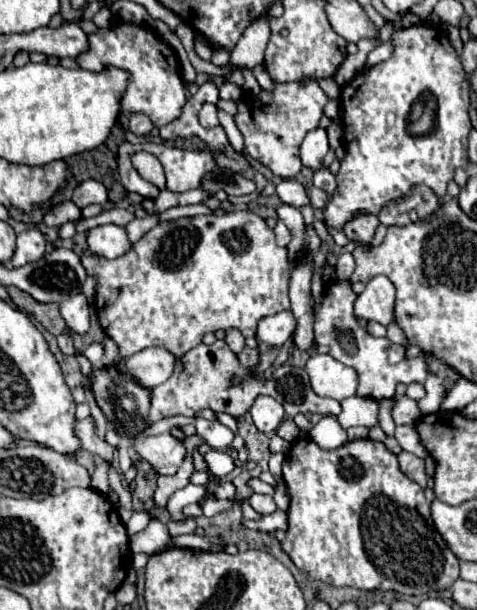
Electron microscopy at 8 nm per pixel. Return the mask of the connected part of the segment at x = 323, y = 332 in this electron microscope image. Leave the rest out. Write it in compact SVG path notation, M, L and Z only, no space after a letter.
M331 280L329 284L323 286L323 300L315 314L315 342L319 346L327 346L329 354L335 360L357 370L359 374L357 396L383 400L395 396L397 384L411 384L411 382L425 384L425 378L429 374L427 360L423 356L407 358L403 346L393 344L389 338L371 336L367 328L353 314L355 298L357 294L351 290L349 280Z

